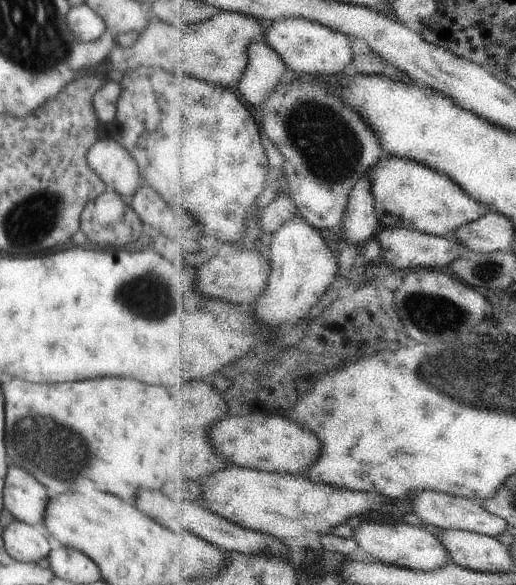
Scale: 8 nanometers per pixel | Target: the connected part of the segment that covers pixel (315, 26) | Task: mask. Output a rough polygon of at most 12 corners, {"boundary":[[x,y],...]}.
{"boundary":[[304,18],[275,21],[266,43],[299,74],[337,75],[352,37]]}

